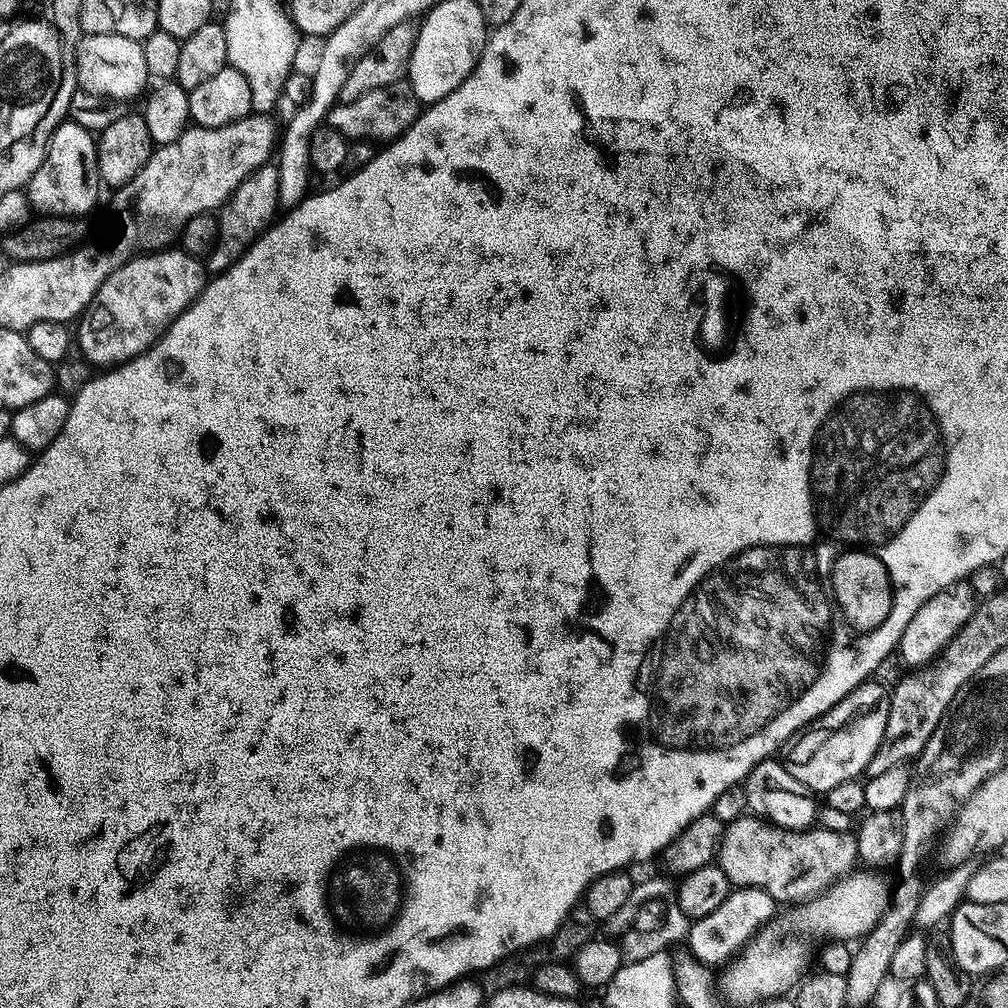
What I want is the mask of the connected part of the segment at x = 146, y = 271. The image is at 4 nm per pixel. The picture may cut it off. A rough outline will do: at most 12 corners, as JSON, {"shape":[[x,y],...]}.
{"shape":[[186,251],[137,254],[78,320],[107,370],[142,355],[199,298]]}

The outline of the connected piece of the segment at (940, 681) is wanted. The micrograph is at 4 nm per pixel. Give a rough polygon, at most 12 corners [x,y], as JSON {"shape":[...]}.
{"shape":[[971,653],[909,671],[868,776],[907,765],[968,683]]}

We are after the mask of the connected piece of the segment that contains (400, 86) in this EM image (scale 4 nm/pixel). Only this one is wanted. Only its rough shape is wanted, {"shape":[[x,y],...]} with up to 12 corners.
{"shape":[[407,79],[336,102],[326,116],[349,142],[387,146],[422,105]]}

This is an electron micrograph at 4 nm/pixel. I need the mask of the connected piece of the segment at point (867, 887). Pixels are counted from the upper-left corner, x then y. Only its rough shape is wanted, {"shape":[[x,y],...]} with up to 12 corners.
{"shape":[[860,871],[769,917],[723,965],[722,994],[759,1005],[795,989],[825,942],[876,925]]}

